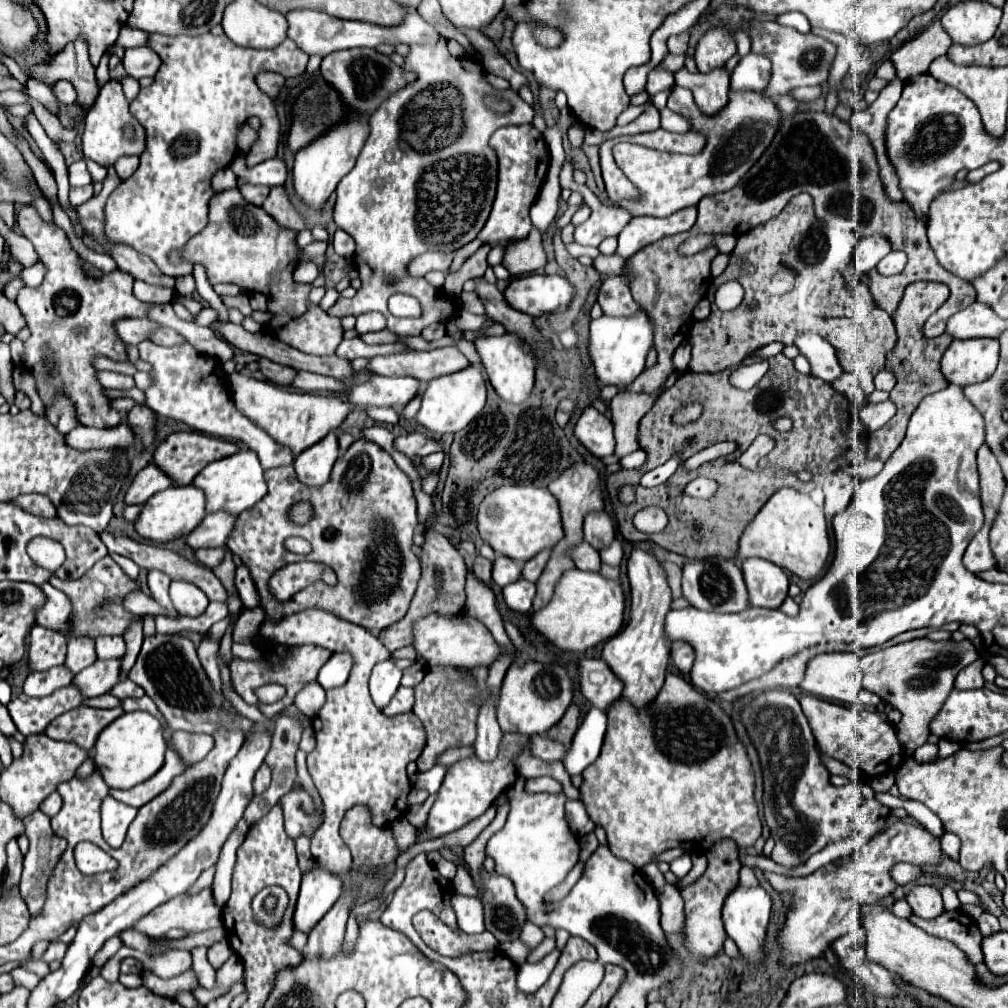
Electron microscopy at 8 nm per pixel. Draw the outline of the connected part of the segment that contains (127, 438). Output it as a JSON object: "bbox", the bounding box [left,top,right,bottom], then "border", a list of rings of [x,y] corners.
{"bbox":[66,421,132,451],"border":[[[126,421],[114,429],[90,429],[78,425],[66,435],[66,443],[72,449],[88,451],[88,449],[122,449],[128,451],[132,447],[132,433],[126,429]]]}

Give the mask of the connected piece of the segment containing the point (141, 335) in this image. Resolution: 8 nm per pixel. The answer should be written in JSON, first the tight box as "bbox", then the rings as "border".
{"bbox":[114,319,158,345],"border":[[[118,319],[114,329],[124,343],[138,345],[138,341],[146,339],[146,329],[154,329],[154,325],[158,323],[152,323],[148,319]]]}

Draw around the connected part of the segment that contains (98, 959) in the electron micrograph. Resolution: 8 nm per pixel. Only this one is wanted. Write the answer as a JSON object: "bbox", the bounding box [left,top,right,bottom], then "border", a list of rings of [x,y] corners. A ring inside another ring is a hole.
{"bbox":[94,935,124,967],"border":[[[116,935],[116,937],[110,937],[106,943],[104,943],[104,947],[96,953],[96,957],[94,957],[94,965],[98,965],[98,967],[102,967],[120,947],[122,947],[124,943],[122,943],[122,939]]]}

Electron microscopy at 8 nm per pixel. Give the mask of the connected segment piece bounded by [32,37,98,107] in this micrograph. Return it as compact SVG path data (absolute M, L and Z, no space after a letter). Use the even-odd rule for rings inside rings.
M84 37L70 41L50 65L42 63L32 67L32 77L42 83L56 83L60 79L72 81L78 91L78 105L92 107L98 95L95 68L88 57L88 43Z

